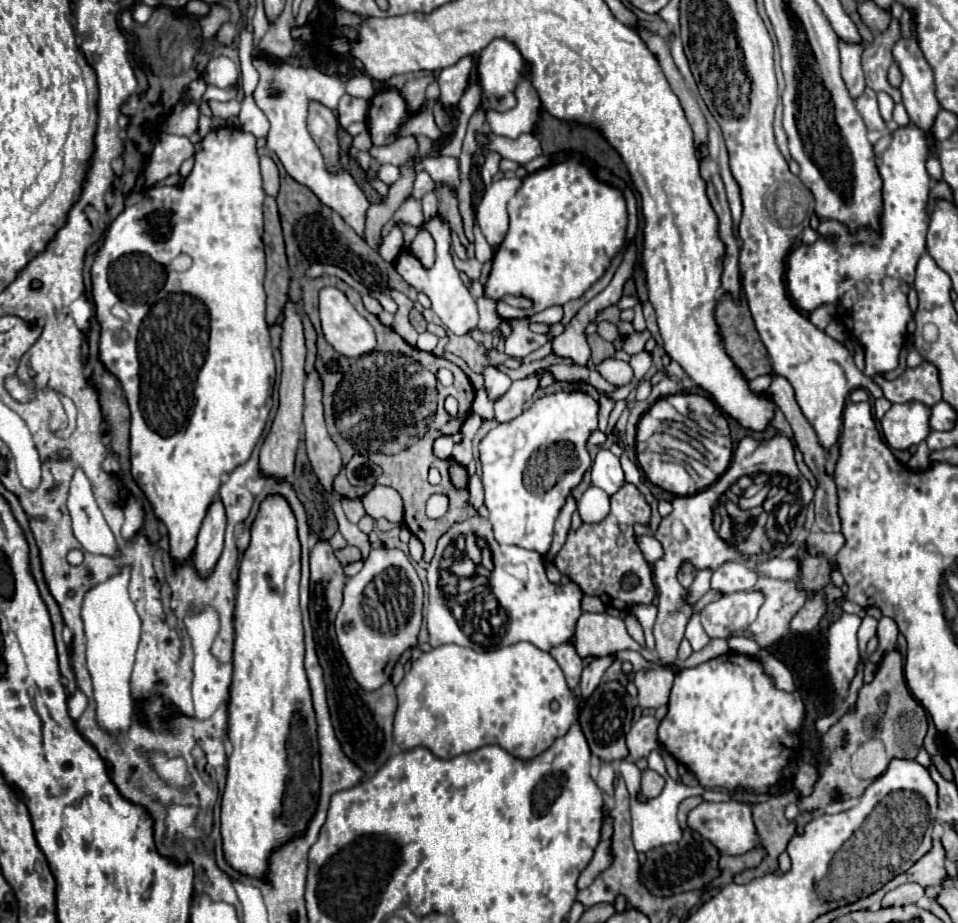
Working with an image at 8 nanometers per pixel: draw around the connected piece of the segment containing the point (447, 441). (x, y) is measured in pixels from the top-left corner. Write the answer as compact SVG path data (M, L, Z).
M440 435L440 437L434 441L434 453L436 453L436 457L440 457L440 459L450 457L452 445L454 445L454 441L452 441L450 435Z

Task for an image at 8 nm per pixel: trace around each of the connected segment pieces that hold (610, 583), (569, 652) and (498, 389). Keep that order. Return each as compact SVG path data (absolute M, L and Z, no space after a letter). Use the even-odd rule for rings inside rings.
M626 483L618 493L612 495L612 509L602 523L584 523L578 531L570 531L562 551L558 553L558 559L554 559L554 565L560 573L578 583L586 595L600 597L606 607L624 611L638 603L652 603L656 595L652 571L636 543L636 535L632 529L636 521L648 523L648 519L650 505L644 501L644 495L634 485Z
M572 639L556 645L550 649L550 655L556 659L556 663L560 665L560 669L564 671L566 675L566 681L568 681L568 687L574 691L580 683L580 675L582 675L582 659L580 655L576 653L576 645Z
M486 365L482 375L484 375L484 387L492 401L498 399L498 395L504 395L512 383L510 377L506 373L502 373L496 365Z

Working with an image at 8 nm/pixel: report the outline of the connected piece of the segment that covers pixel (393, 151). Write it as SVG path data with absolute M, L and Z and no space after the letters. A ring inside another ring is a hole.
M404 137L404 139L396 139L390 145L378 147L372 145L370 147L370 155L372 159L376 159L378 163L392 163L392 165L402 165L408 157L416 155L416 139L414 137Z

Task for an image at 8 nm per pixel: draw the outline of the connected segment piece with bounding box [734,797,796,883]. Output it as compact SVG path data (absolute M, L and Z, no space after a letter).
M770 797L768 801L754 805L754 825L760 847L766 849L766 857L758 867L734 875L736 883L750 883L750 879L756 879L758 875L772 873L778 867L778 855L786 849L790 835L796 831L796 823L788 821L784 811L778 811L778 797Z

